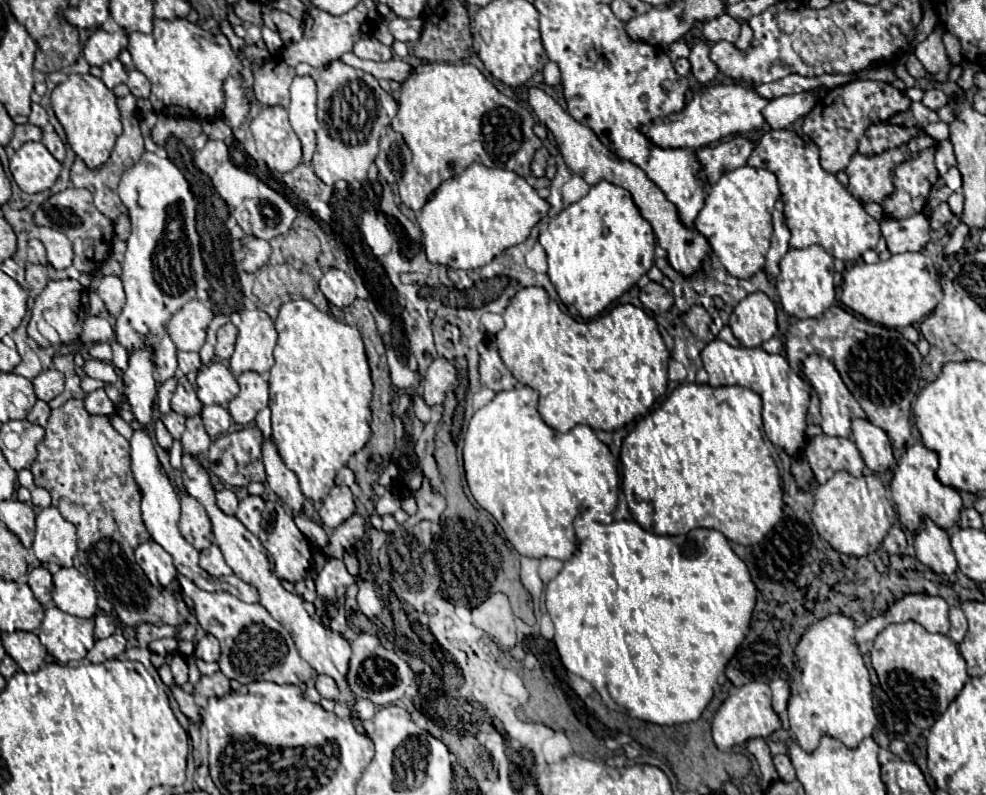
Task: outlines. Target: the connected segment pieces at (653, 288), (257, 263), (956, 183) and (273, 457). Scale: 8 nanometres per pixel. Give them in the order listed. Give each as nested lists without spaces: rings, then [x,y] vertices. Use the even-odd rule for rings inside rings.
[[[650,281],[642,291],[640,291],[640,301],[644,307],[648,307],[654,313],[664,313],[673,306],[674,297],[666,291],[660,283]]]
[[[244,237],[242,241],[242,249],[246,253],[246,257],[242,259],[240,267],[248,273],[254,273],[258,271],[262,265],[268,263],[268,257],[272,253],[270,249],[270,243],[268,241],[262,241],[262,239],[256,239],[256,237]]]
[[[950,167],[950,169],[948,169],[948,173],[942,177],[942,181],[944,181],[952,191],[960,189],[960,187],[962,187],[962,177],[960,177],[958,167]]]
[[[270,439],[264,441],[262,453],[264,453],[266,475],[268,475],[266,481],[268,481],[270,489],[286,503],[286,507],[290,509],[290,513],[294,517],[300,515],[304,509],[304,495],[298,487],[298,477],[282,463],[282,459]]]

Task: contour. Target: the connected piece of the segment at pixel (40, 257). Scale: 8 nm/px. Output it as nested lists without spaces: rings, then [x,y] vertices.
[[[30,239],[28,241],[28,261],[46,265],[46,249],[40,243],[40,239]]]

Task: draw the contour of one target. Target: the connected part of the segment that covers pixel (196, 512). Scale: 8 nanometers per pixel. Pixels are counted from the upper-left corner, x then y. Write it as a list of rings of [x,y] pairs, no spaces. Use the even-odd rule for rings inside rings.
[[[184,493],[180,497],[180,505],[182,505],[182,517],[180,517],[182,537],[192,547],[196,547],[198,551],[210,547],[212,541],[214,541],[212,525],[210,525],[210,519],[208,519],[202,503],[198,503],[194,497]]]

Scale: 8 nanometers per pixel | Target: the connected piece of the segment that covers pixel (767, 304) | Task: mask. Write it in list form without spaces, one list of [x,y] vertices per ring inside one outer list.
[[[762,291],[744,297],[730,315],[730,329],[744,347],[760,347],[778,331],[776,305]]]

